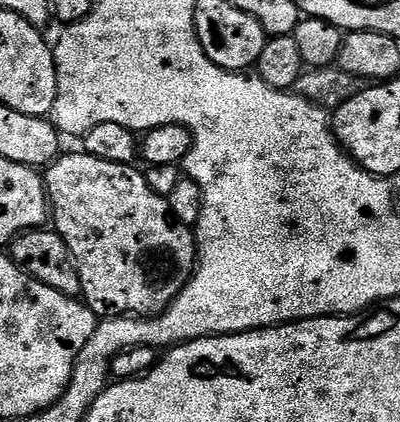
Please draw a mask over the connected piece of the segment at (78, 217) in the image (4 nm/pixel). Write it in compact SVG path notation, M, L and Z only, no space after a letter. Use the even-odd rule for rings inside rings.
M86 152L78 153L60 155L46 167L43 175L56 233L62 235L68 246L75 248L83 240L91 242L99 237L103 237L99 242L101 247L107 247L109 242L115 242L117 246L113 253L103 254L100 258L80 257L84 303L103 320L131 315L158 317L194 277L199 263L198 237L192 227L175 218L170 201L149 188L146 175L135 169L137 167L113 164Z

